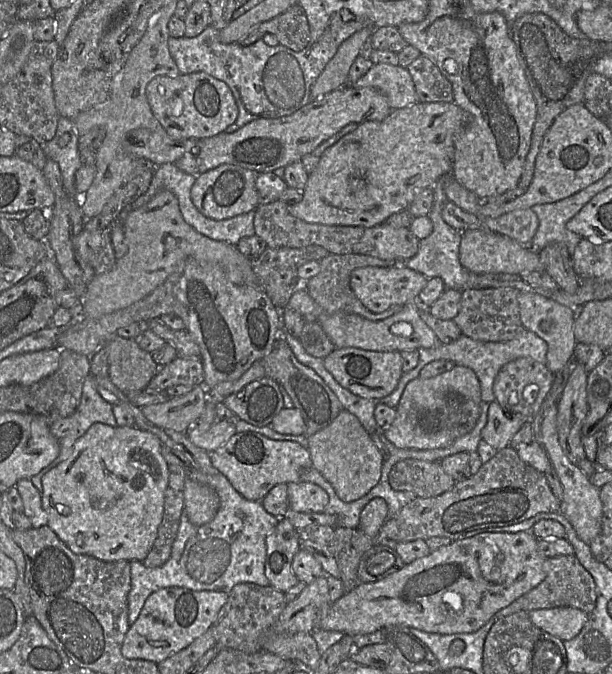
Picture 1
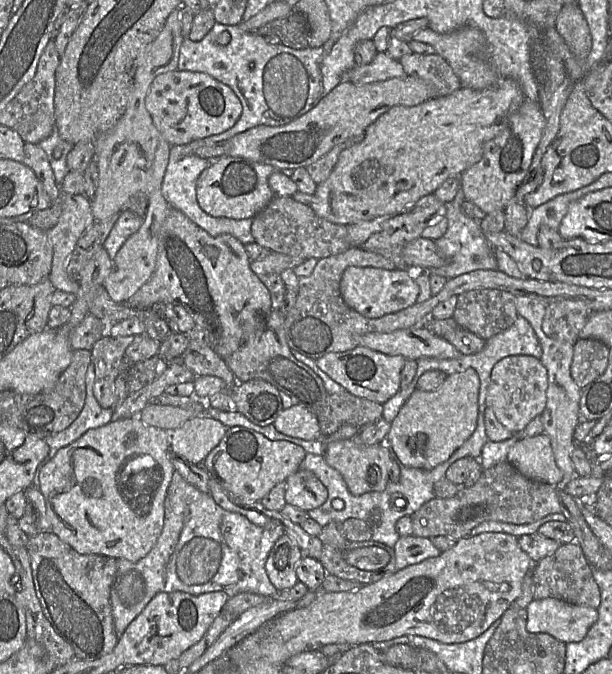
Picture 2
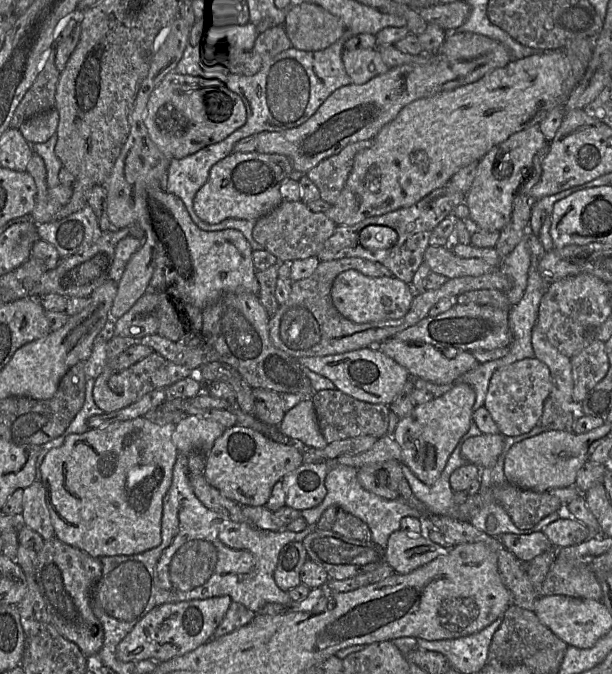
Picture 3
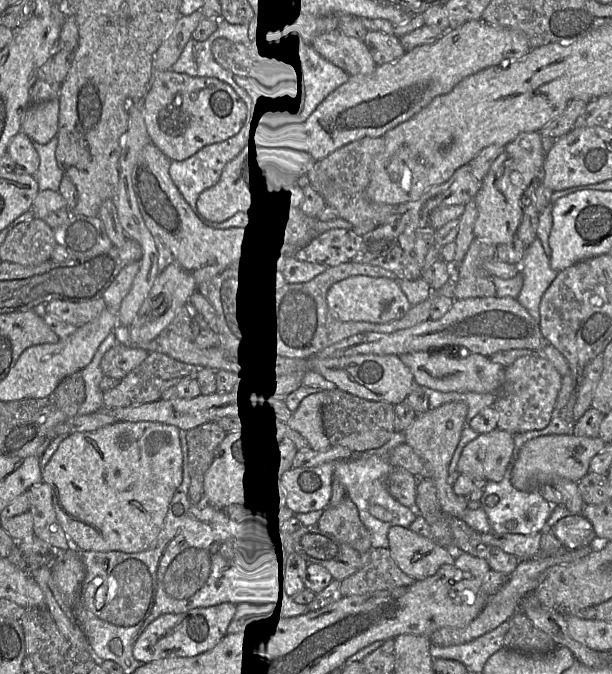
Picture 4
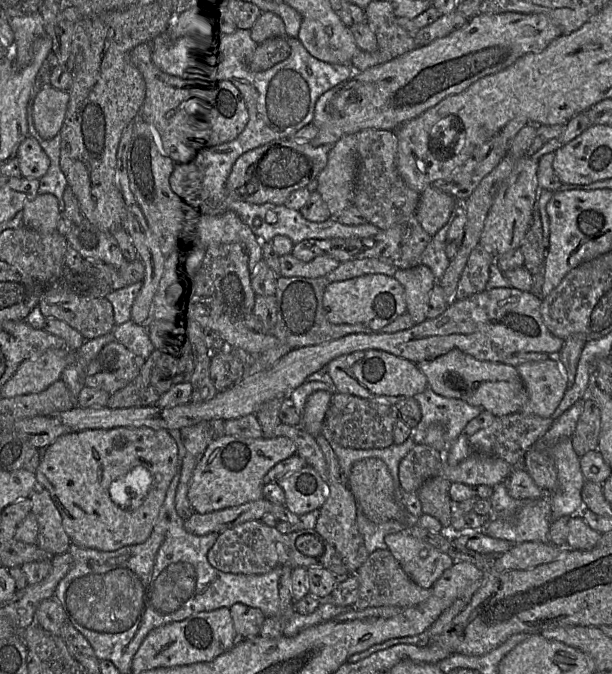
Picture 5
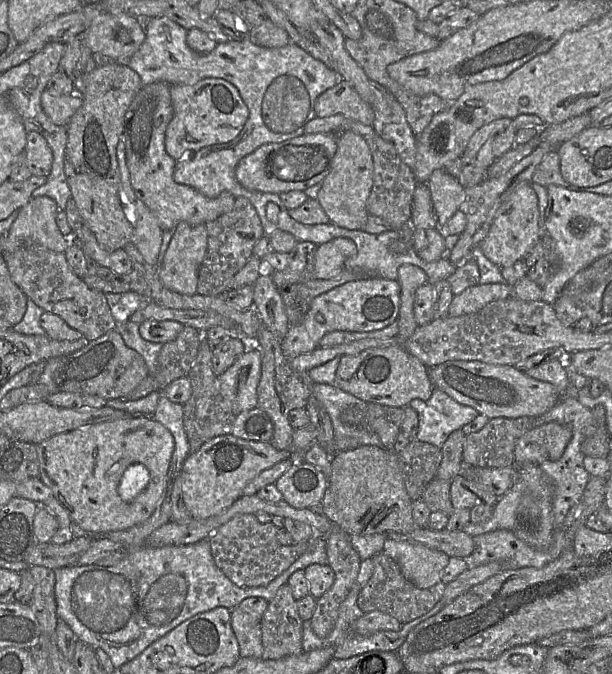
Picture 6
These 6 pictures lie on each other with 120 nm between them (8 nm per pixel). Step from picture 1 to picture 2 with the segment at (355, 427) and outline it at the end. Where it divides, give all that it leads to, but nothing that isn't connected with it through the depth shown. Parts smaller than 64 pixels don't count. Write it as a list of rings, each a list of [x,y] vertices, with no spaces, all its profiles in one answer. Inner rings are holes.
[[[350,439],[325,440],[324,458],[327,464],[343,476],[349,491],[356,496],[368,492],[381,492],[390,481],[391,453],[385,444],[365,446]]]

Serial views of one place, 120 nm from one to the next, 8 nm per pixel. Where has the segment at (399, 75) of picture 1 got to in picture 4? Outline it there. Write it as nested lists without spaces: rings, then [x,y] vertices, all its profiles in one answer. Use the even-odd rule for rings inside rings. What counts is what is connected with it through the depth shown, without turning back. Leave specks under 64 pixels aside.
[[[340,29],[322,35],[315,46],[327,60],[342,68],[350,76],[370,74],[377,67],[366,44],[357,38],[345,35]]]

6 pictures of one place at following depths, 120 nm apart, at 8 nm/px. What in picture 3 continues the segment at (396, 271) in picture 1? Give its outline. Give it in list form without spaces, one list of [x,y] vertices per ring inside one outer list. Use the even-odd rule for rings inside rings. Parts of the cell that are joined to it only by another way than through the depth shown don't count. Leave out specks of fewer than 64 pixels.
[[[349,269],[339,274],[332,286],[331,297],[338,311],[355,323],[370,323],[398,319],[410,309],[415,292],[411,284],[395,276],[371,277]]]

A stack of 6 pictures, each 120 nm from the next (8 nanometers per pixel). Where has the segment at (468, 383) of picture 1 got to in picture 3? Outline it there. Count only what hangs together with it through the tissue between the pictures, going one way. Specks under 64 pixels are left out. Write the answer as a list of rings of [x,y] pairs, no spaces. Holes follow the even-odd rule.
[[[460,383],[440,397],[415,405],[408,416],[399,419],[393,437],[401,447],[402,462],[427,485],[438,480],[459,440],[469,430],[475,399],[474,389]]]

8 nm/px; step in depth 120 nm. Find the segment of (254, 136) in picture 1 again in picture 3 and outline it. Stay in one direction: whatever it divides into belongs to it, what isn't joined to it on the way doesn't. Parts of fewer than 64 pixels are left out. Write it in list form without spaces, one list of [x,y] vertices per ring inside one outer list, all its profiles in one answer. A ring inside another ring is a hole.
[[[447,32],[438,52],[425,64],[392,67],[364,84],[349,84],[334,91],[318,110],[300,126],[257,134],[256,151],[287,156],[294,171],[307,173],[322,160],[339,153],[350,143],[373,139],[381,128],[413,101],[473,83],[493,69],[511,61],[509,50],[501,43],[472,32]]]

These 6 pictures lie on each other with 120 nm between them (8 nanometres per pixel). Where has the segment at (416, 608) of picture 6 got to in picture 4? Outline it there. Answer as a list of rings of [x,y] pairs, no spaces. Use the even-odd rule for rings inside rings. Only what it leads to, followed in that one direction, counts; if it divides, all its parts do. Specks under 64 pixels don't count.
[[[372,548],[369,562],[351,576],[343,579],[340,590],[343,596],[363,595],[409,586],[415,581],[398,567],[389,549]]]

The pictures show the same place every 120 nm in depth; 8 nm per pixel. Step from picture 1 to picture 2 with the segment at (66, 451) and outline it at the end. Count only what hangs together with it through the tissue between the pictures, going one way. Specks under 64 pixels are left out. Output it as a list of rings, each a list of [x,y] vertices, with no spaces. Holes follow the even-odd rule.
[[[91,362],[86,371],[85,403],[79,416],[65,430],[44,439],[49,447],[49,452],[46,458],[39,463],[34,474],[32,484],[36,488],[39,489],[39,477],[43,466],[55,456],[59,449],[76,441],[88,430],[98,428],[113,421],[113,409],[102,408],[94,396],[94,381],[95,370],[94,364]]]

